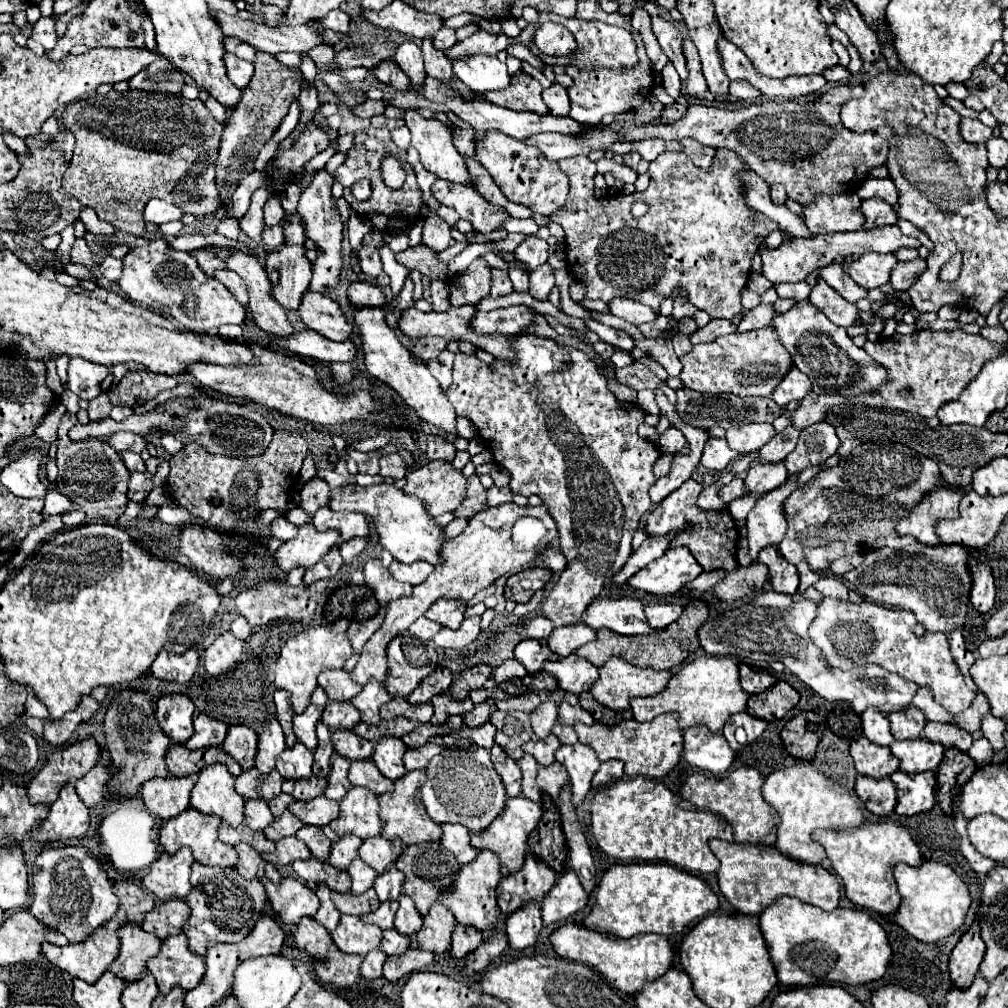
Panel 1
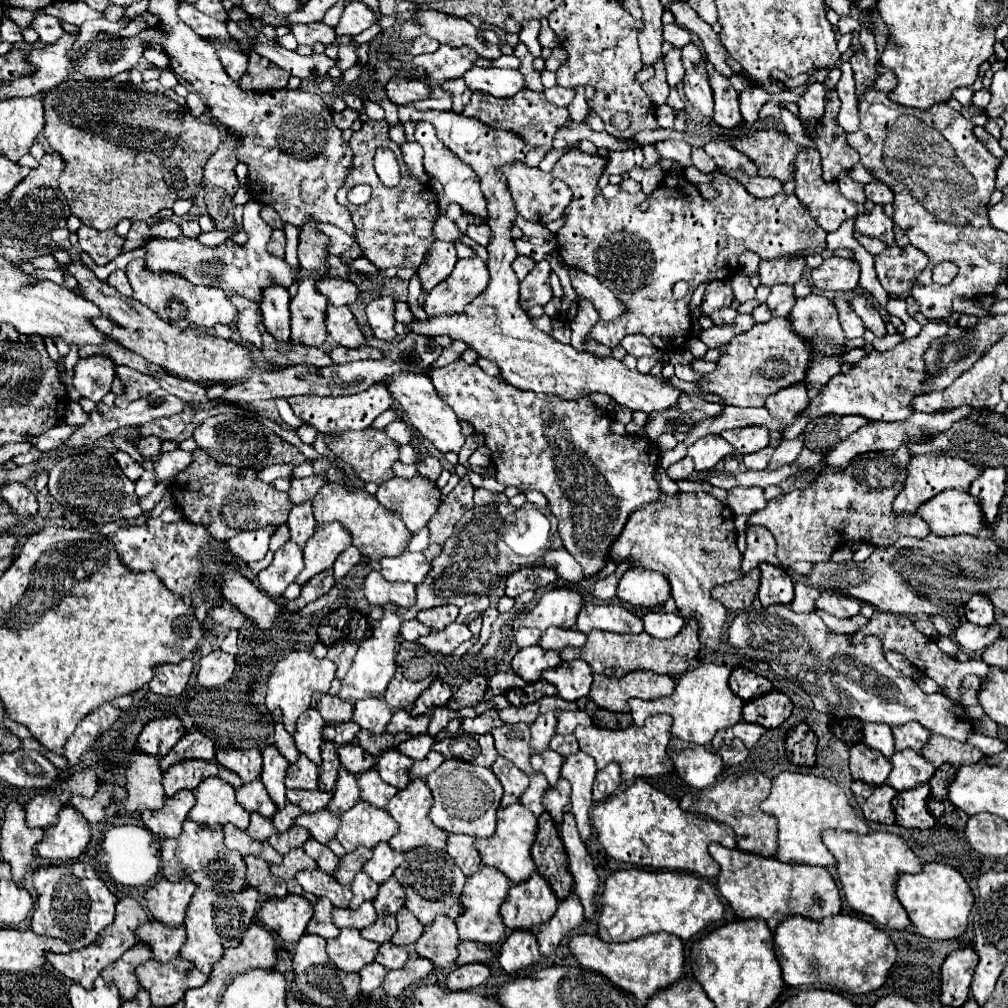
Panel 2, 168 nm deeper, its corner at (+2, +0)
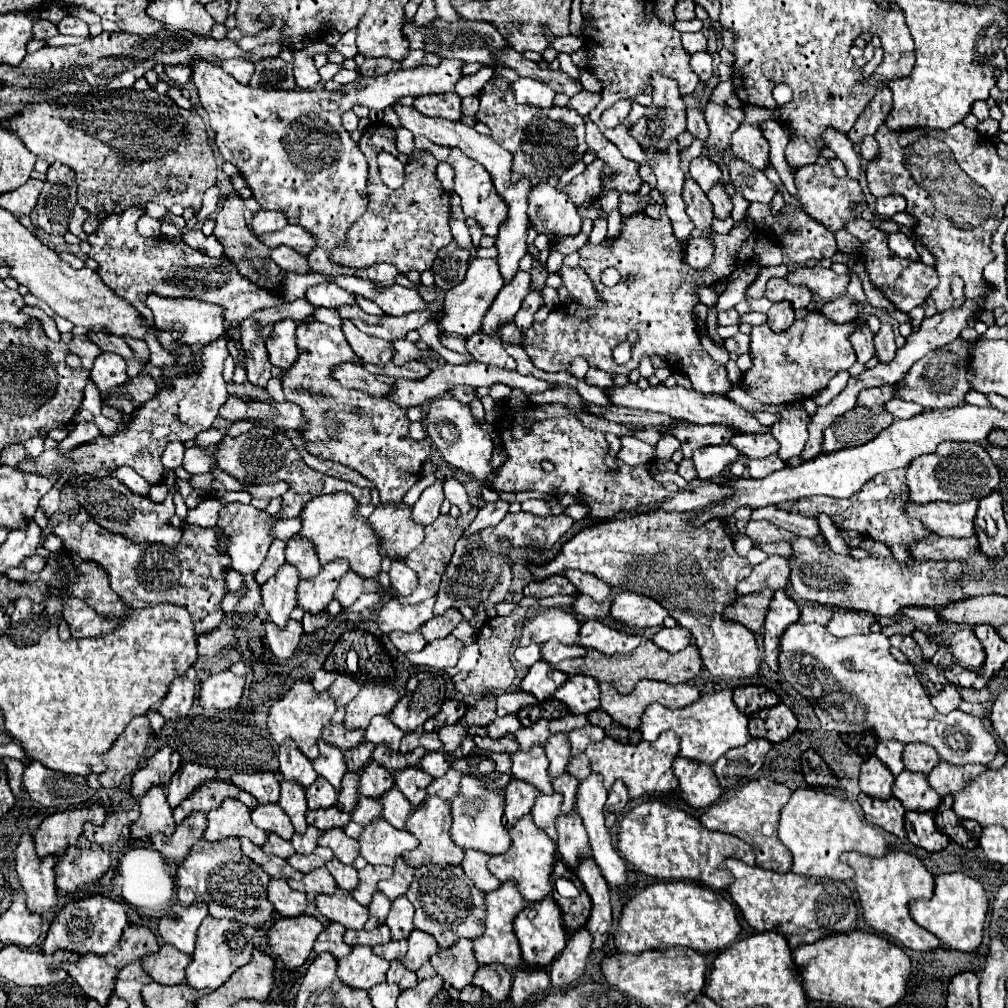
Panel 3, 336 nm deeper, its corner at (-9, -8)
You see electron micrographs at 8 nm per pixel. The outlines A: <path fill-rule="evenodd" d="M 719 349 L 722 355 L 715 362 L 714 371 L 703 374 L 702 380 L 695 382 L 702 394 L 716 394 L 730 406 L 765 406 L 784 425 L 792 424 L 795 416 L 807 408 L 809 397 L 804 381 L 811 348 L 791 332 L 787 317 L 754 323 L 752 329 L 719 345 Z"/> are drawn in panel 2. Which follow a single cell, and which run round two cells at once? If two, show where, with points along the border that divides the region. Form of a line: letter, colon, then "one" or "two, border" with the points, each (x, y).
A: two, border (803, 381), (792, 383), (774, 392), (765, 400), (765, 405)

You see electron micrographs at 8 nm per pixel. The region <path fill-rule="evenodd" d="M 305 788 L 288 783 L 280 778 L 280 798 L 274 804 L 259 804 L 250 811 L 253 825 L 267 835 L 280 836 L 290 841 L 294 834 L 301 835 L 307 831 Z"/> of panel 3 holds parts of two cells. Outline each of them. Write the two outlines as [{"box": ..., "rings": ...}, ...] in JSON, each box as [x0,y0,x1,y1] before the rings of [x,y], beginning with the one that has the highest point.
[{"box":[276,778,308,835],"rings":[[[280,778],[280,798],[276,803],[279,804],[286,816],[289,816],[296,834],[301,835],[307,831],[306,813],[308,806],[305,788]]]},{"box":[250,804,296,841],"rings":[[[259,804],[250,811],[253,825],[266,832],[267,835],[280,836],[284,841],[290,841],[296,834],[289,816],[286,816],[279,804]]]}]

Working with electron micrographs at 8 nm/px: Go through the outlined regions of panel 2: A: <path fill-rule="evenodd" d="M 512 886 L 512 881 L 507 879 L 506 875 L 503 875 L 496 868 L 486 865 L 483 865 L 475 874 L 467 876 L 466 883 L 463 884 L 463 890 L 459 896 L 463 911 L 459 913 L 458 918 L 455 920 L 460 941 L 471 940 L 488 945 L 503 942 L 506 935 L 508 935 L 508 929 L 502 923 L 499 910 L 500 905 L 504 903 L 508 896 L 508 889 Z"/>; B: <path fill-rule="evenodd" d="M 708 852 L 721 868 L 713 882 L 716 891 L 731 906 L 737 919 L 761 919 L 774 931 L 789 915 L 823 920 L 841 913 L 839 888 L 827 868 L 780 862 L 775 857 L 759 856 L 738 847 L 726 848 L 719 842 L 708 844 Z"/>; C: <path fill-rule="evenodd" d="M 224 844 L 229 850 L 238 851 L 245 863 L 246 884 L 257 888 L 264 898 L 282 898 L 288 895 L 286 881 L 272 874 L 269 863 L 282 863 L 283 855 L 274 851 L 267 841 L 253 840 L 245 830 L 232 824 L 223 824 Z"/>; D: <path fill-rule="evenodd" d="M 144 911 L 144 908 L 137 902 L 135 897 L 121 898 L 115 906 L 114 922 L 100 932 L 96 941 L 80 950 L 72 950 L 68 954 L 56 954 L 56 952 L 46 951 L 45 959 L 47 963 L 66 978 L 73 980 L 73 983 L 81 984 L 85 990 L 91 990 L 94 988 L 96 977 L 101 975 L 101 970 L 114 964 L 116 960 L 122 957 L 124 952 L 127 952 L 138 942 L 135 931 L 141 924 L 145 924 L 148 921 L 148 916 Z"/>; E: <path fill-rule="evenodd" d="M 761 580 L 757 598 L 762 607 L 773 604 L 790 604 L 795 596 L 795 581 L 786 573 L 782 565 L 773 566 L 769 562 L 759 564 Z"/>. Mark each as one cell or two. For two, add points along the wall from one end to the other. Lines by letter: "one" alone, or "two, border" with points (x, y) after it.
A: one
B: one
C: two, border (243, 857), (248, 854), (258, 855), (268, 863)
D: one
E: one

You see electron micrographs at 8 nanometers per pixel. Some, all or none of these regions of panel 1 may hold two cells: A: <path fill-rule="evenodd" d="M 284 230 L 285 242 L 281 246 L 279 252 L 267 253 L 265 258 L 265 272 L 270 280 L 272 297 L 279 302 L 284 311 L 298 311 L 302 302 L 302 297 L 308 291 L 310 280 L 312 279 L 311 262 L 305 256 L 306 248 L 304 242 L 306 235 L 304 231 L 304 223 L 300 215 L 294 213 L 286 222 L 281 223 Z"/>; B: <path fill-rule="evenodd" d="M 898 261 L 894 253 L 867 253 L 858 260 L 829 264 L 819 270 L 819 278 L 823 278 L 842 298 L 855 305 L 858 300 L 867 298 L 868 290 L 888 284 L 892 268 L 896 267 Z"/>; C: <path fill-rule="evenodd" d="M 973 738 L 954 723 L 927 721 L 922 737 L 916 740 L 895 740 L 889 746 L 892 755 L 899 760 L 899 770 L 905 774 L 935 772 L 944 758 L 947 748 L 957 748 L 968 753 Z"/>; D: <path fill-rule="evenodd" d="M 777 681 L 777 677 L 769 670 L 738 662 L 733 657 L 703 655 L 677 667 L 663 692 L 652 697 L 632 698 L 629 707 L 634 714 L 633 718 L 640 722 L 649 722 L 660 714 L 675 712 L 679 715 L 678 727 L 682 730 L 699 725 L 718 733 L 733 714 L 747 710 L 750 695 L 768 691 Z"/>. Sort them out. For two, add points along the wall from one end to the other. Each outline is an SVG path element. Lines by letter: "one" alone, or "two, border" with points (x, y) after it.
A: one
B: two, border (843, 264), (842, 268), (847, 274), (867, 290)
C: two, border (922, 737), (939, 743), (945, 748)
D: two, border (739, 662), (739, 685), (749, 695)

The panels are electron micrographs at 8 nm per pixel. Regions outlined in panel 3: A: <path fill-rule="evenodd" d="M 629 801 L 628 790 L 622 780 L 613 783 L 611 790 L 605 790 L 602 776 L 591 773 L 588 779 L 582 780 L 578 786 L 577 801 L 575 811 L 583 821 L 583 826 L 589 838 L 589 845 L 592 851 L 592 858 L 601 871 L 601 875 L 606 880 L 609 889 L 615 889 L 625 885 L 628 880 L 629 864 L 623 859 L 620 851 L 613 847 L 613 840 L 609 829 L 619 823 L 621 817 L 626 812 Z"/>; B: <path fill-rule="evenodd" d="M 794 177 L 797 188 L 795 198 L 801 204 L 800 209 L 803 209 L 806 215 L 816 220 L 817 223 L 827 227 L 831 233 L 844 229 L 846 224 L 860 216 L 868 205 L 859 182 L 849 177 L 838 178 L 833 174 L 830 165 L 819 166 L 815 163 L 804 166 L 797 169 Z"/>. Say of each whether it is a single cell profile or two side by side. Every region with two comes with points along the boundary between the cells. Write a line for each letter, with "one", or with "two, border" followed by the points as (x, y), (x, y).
A: two, border (608, 791), (603, 807), (605, 824), (608, 829)
B: one

